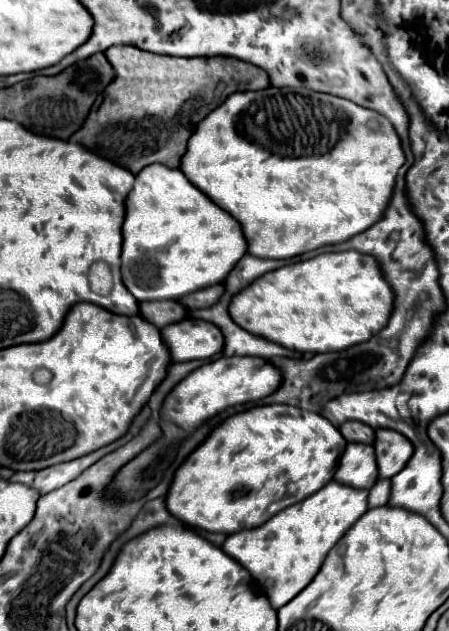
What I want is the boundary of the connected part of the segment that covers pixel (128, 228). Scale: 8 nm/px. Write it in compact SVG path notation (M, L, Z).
M149 165L139 171L135 185L125 199L125 223L123 223L123 251L121 251L121 275L125 287L137 301L163 301L179 299L193 291L221 283L235 263L245 255L247 243L241 233L241 225L223 209L213 205L179 169L165 165Z

